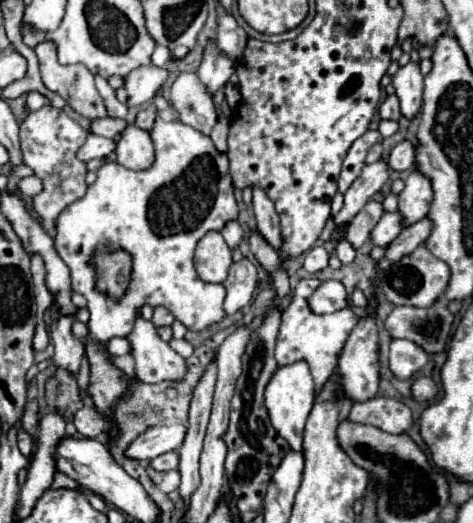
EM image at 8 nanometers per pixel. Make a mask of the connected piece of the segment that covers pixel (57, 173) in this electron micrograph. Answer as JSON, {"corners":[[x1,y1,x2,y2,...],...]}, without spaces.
{"corners":[[44,105,42,109,30,113,20,123,20,149,22,149,22,161,28,165,36,177,42,179,42,191,34,195,32,209,36,217,40,219,42,229,54,237,56,235,56,219,58,215,76,199,80,199,86,193,86,163,76,159,76,151,86,141,88,131,78,125,66,111,54,109,52,105]]}

